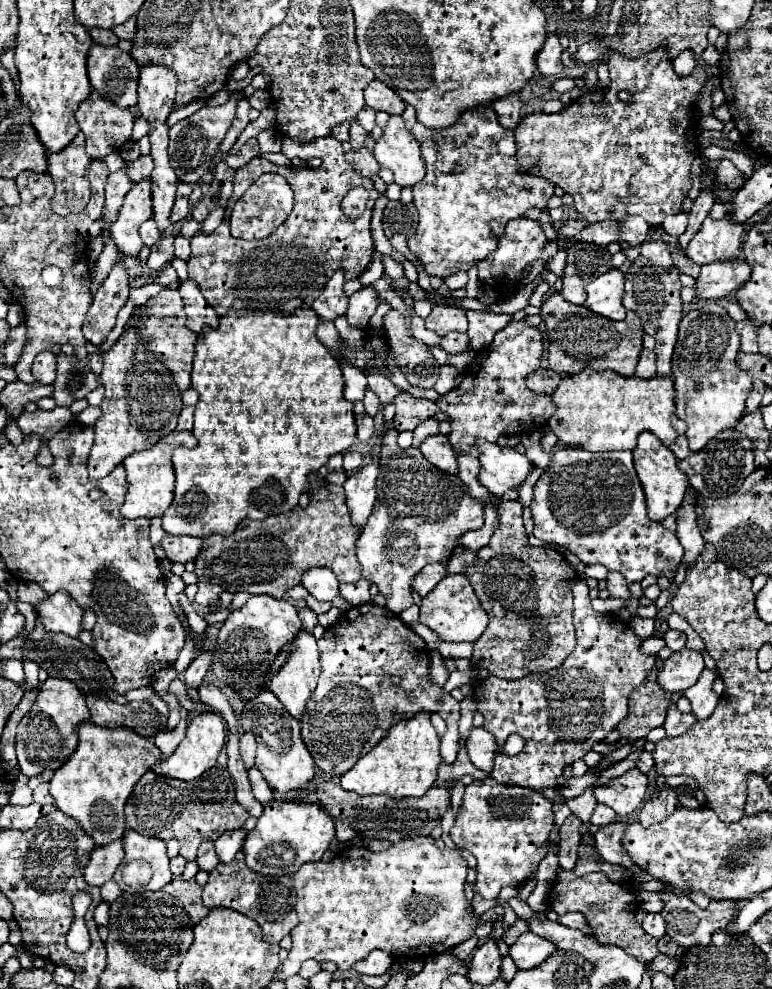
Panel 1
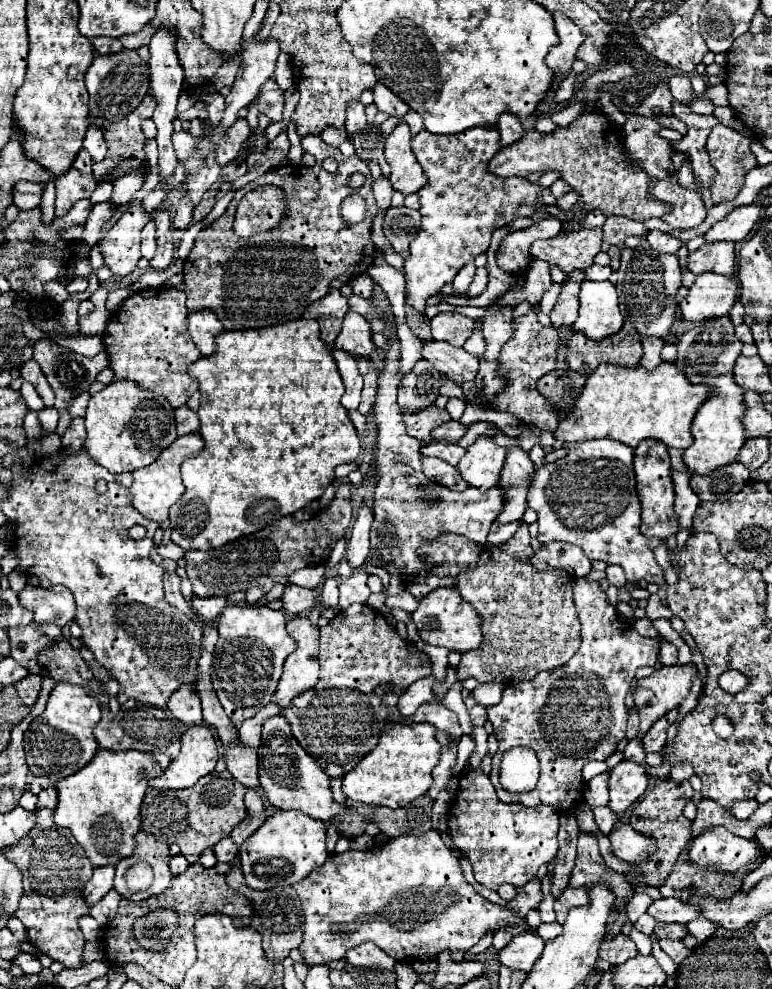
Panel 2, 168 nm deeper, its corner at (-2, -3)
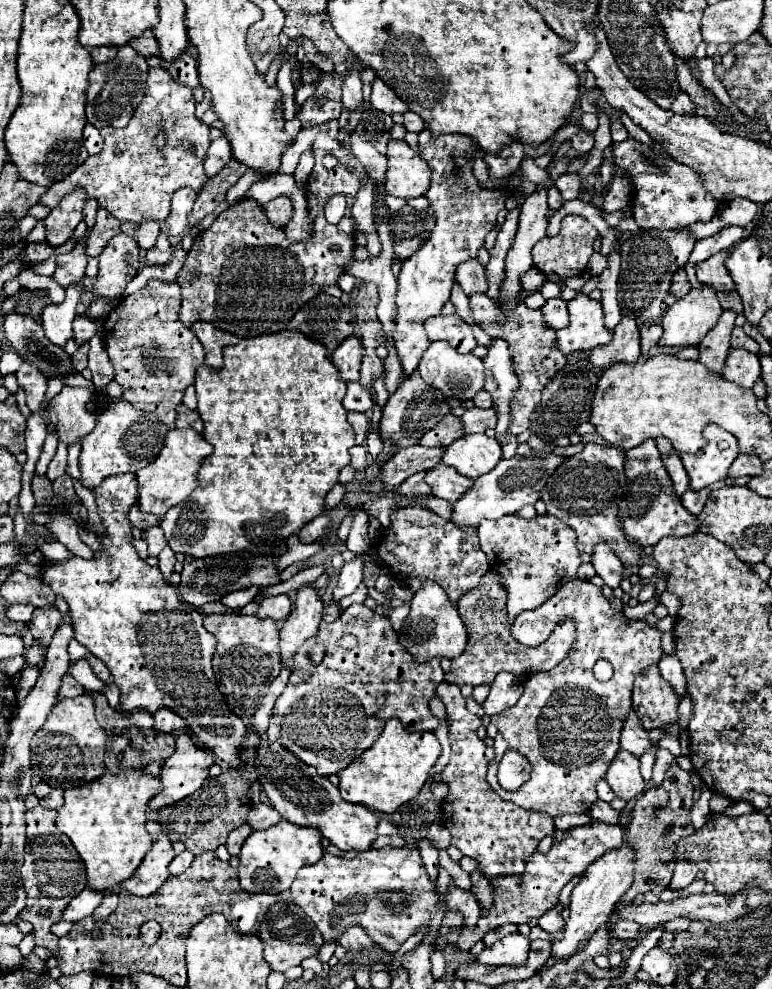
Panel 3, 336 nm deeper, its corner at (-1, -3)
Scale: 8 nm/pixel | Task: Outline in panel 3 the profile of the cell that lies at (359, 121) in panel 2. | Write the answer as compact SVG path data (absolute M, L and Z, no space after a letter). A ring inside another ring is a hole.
M351 69L349 75L345 77L345 83L343 83L343 107L353 113L355 109L361 107L363 103L363 97L361 97L361 81L359 81L359 71L357 69Z

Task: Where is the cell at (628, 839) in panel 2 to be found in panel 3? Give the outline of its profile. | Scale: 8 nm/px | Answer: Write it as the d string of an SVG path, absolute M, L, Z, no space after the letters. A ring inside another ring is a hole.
M591 821L589 825L575 827L565 833L565 839L561 843L553 843L551 851L547 855L535 853L531 855L531 861L525 869L523 875L509 875L509 877L499 877L491 881L491 887L495 891L495 903L491 911L481 911L481 917L471 929L471 933L459 933L457 947L461 951L469 951L477 941L483 939L485 933L505 925L505 923L529 923L533 917L541 917L547 909L555 907L559 901L559 891L565 887L565 883L573 875L585 873L585 869L603 857L611 849L619 849L623 845L623 827L621 825L607 825L607 823L595 823Z

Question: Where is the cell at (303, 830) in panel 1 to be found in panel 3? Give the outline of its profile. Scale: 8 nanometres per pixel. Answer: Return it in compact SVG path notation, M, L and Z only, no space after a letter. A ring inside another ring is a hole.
M281 819L263 831L253 831L239 853L239 883L247 893L281 893L291 887L295 875L305 865L321 859L321 831L315 827L301 827Z

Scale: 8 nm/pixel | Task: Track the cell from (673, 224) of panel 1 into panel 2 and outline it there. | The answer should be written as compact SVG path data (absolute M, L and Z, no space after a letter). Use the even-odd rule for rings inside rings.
M668 175L668 179L652 179L652 197L656 197L658 201L664 201L668 205L672 205L672 211L668 211L668 215L664 215L662 219L678 229L692 229L696 225L700 225L706 219L706 207L704 201L700 197L698 191L692 189L684 189L674 175Z

